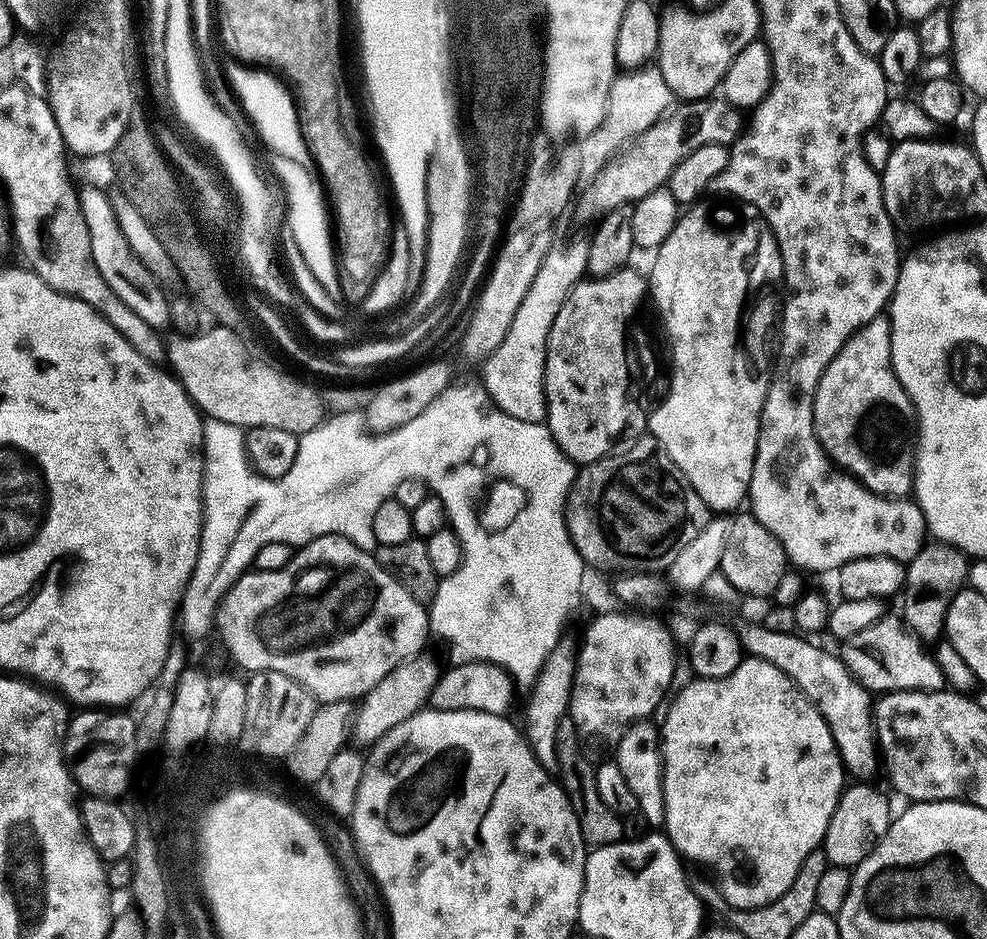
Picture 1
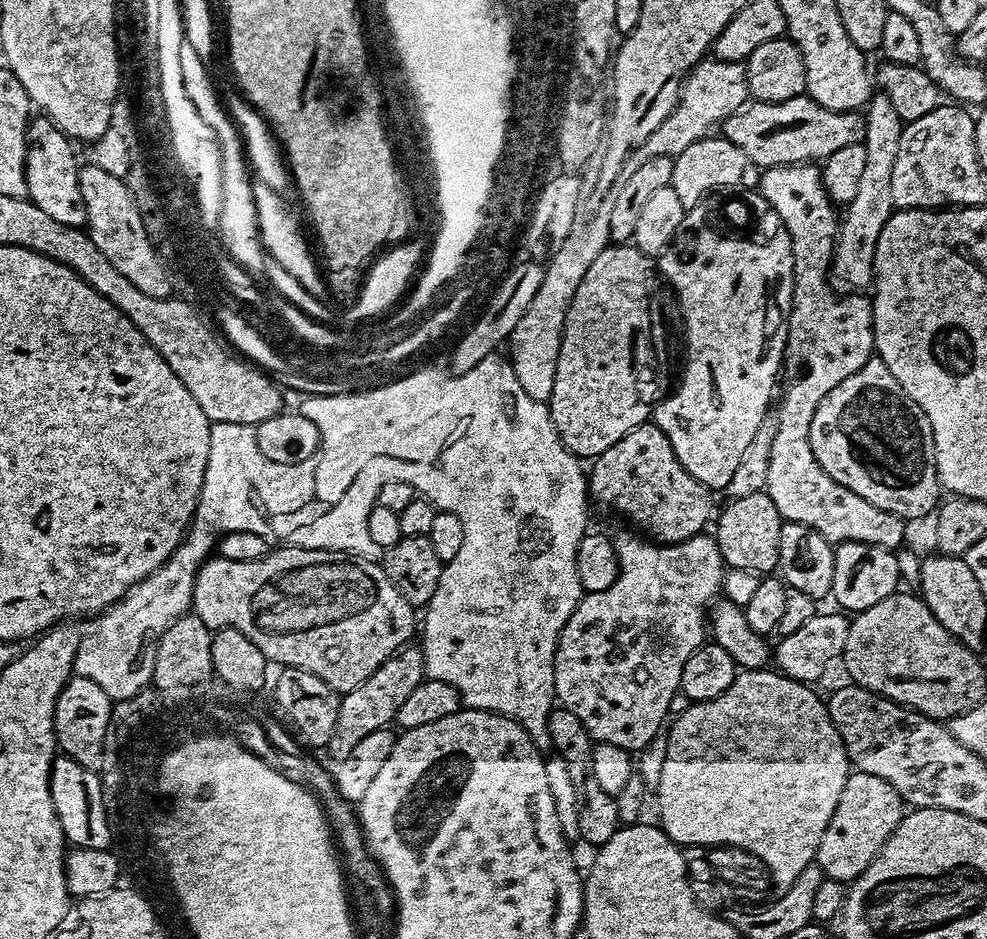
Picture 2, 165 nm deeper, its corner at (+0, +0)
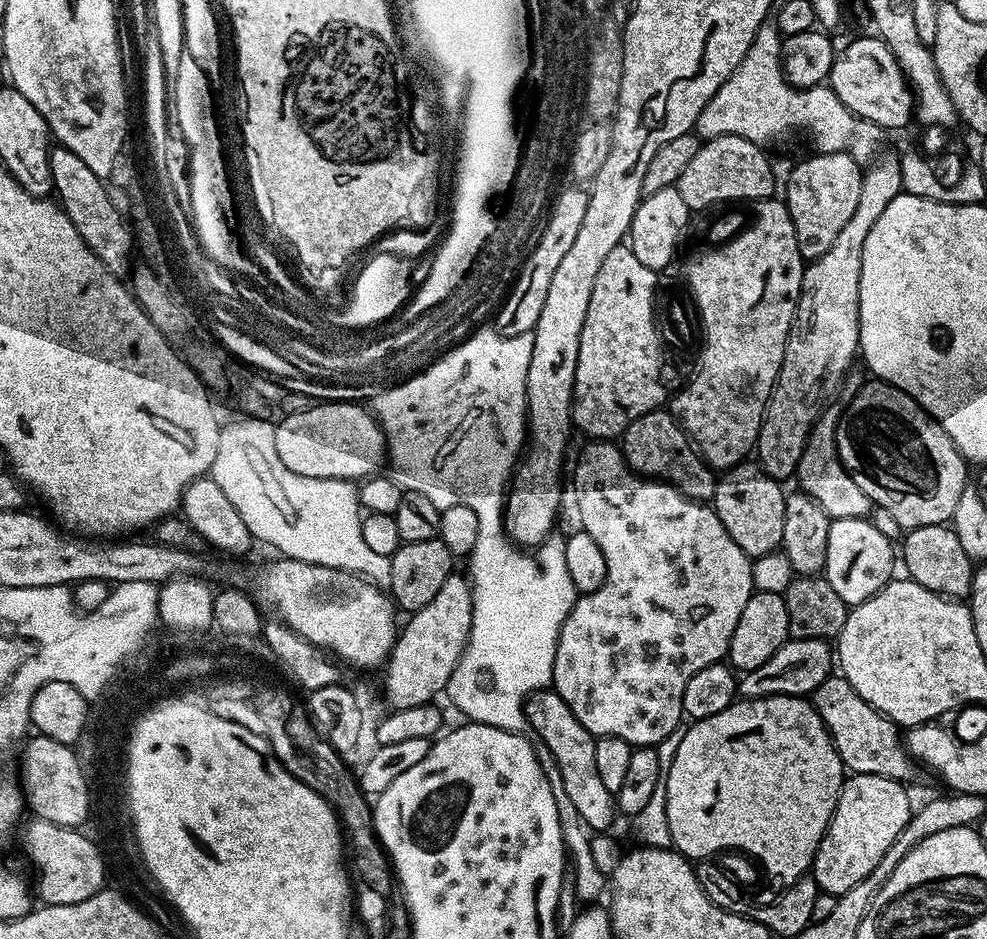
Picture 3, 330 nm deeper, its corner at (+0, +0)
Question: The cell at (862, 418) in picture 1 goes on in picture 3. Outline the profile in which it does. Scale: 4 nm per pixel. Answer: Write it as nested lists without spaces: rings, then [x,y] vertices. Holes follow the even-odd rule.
[[[871,382],[852,401],[848,404],[848,409],[843,413],[839,413],[836,422],[836,450],[840,455],[840,460],[844,463],[844,468],[850,474],[850,478],[854,478],[854,482],[858,482],[858,486],[862,490],[862,494],[866,494],[872,499],[873,505],[878,507],[885,507],[890,510],[894,519],[898,522],[904,530],[911,530],[913,528],[921,528],[922,526],[934,526],[935,524],[948,524],[954,514],[954,506],[958,506],[958,498],[962,498],[962,490],[969,483],[968,471],[969,465],[966,463],[964,455],[957,450],[954,442],[950,438],[950,434],[946,434],[946,430],[942,430],[942,426],[933,416],[928,415],[927,412],[921,408],[915,398],[907,396],[902,390],[898,390],[892,384],[883,382]]]

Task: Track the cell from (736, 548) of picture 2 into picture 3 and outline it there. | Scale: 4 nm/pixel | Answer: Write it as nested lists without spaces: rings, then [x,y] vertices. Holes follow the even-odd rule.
[[[741,462],[735,468],[727,469],[716,481],[716,493],[711,498],[726,534],[742,546],[750,558],[770,555],[782,545],[782,526],[786,514],[786,492],[781,481],[767,476],[755,463]]]

